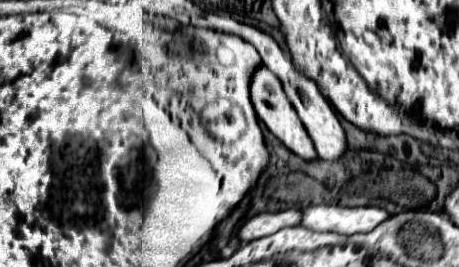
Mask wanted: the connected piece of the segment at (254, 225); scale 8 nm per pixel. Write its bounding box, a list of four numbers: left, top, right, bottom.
[238,209,302,243]

